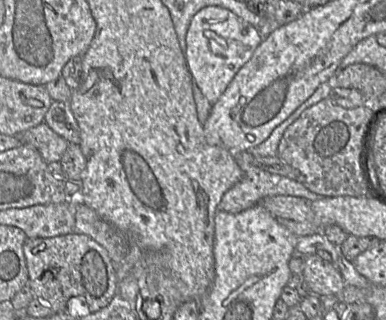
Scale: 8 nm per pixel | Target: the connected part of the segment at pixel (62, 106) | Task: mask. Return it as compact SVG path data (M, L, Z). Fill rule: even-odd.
M53 100L45 114L44 122L67 142L79 145L79 126L69 102Z

